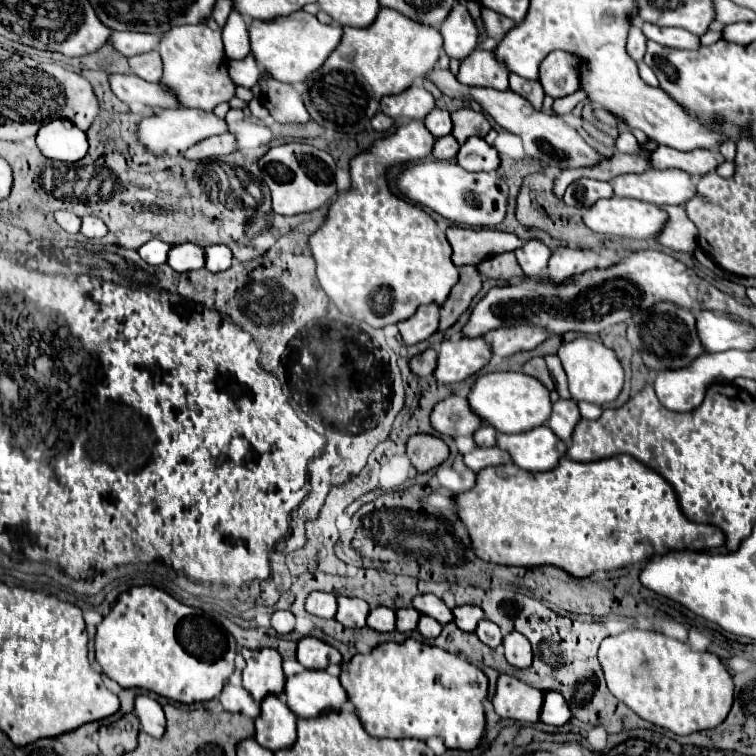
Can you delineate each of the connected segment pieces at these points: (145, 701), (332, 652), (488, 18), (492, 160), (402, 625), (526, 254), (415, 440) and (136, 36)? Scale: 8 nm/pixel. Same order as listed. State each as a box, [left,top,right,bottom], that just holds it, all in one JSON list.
[[135,695,165,737],[297,637,343,669],[481,7,515,39],[457,137,501,171],[397,607,419,633],[515,239,551,279],[407,435,449,473],[107,31,159,57]]

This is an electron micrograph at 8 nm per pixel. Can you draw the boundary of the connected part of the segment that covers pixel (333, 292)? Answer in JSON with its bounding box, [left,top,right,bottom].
[309,121,459,327]

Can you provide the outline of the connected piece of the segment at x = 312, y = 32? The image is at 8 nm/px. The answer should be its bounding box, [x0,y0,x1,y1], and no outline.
[249,11,341,83]

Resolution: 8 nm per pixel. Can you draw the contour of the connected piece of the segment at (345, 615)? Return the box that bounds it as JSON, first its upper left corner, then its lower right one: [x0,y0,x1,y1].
[335,597,369,629]

